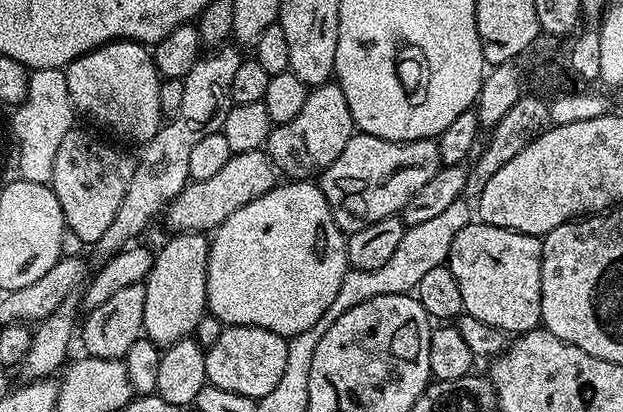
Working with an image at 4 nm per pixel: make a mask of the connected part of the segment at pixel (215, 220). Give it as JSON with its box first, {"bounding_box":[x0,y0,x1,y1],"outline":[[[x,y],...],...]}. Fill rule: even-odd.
{"bounding_box":[166,150,278,233],"outline":[[[267,150],[251,151],[241,155],[233,155],[222,170],[214,173],[214,177],[206,177],[206,181],[191,180],[166,208],[169,232],[212,233],[230,217],[230,213],[238,213],[242,205],[250,205],[262,193],[270,193],[278,185],[278,172]]]}

